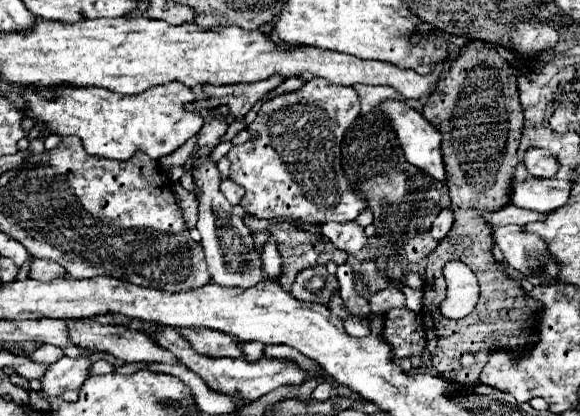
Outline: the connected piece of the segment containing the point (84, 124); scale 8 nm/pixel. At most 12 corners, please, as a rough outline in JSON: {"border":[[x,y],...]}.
{"border":[[186,85],[146,93],[24,89],[44,135],[76,135],[90,155],[154,161],[204,117]]}

